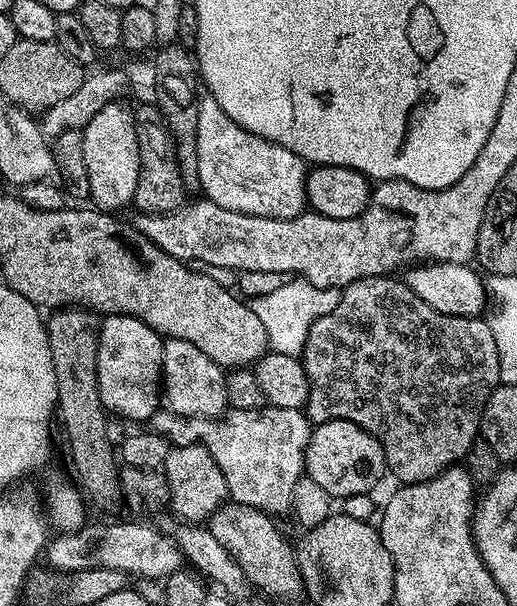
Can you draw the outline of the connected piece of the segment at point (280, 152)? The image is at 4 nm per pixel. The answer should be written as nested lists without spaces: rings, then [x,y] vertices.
[[[210,96],[198,101],[196,128],[198,180],[203,197],[222,204],[230,212],[267,218],[293,218],[305,213],[308,197],[304,188],[306,163],[290,148],[282,148],[269,138],[254,136],[234,124]]]

